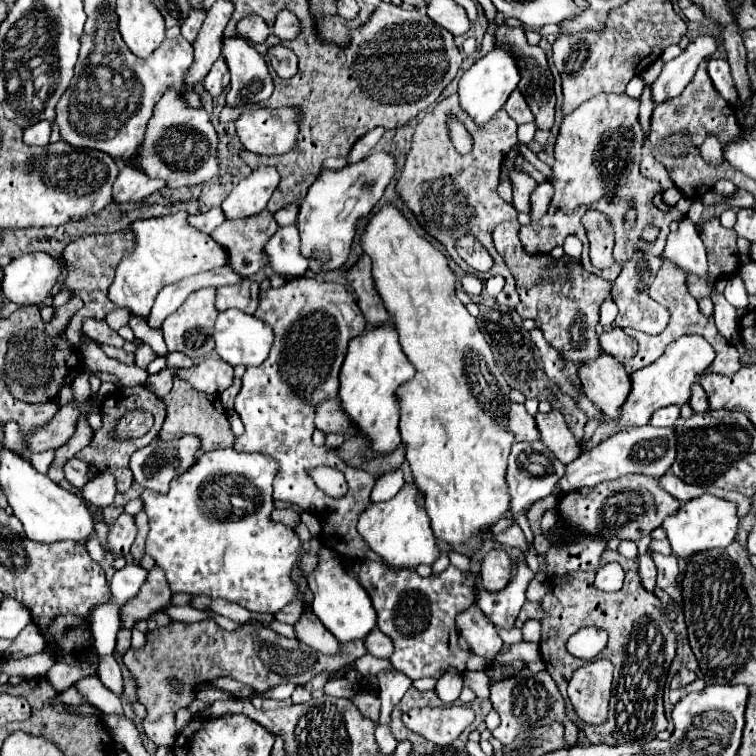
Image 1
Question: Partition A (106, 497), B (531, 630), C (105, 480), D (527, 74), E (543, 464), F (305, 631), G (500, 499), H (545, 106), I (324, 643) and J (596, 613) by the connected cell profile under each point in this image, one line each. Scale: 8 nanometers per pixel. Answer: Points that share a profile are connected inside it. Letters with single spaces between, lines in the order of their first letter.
A C
B
D H
E
F I
G
J

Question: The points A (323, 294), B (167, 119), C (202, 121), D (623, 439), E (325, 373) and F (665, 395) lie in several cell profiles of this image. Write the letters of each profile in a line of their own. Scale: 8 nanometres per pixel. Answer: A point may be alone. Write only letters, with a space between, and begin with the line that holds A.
A E
B C
D
F

